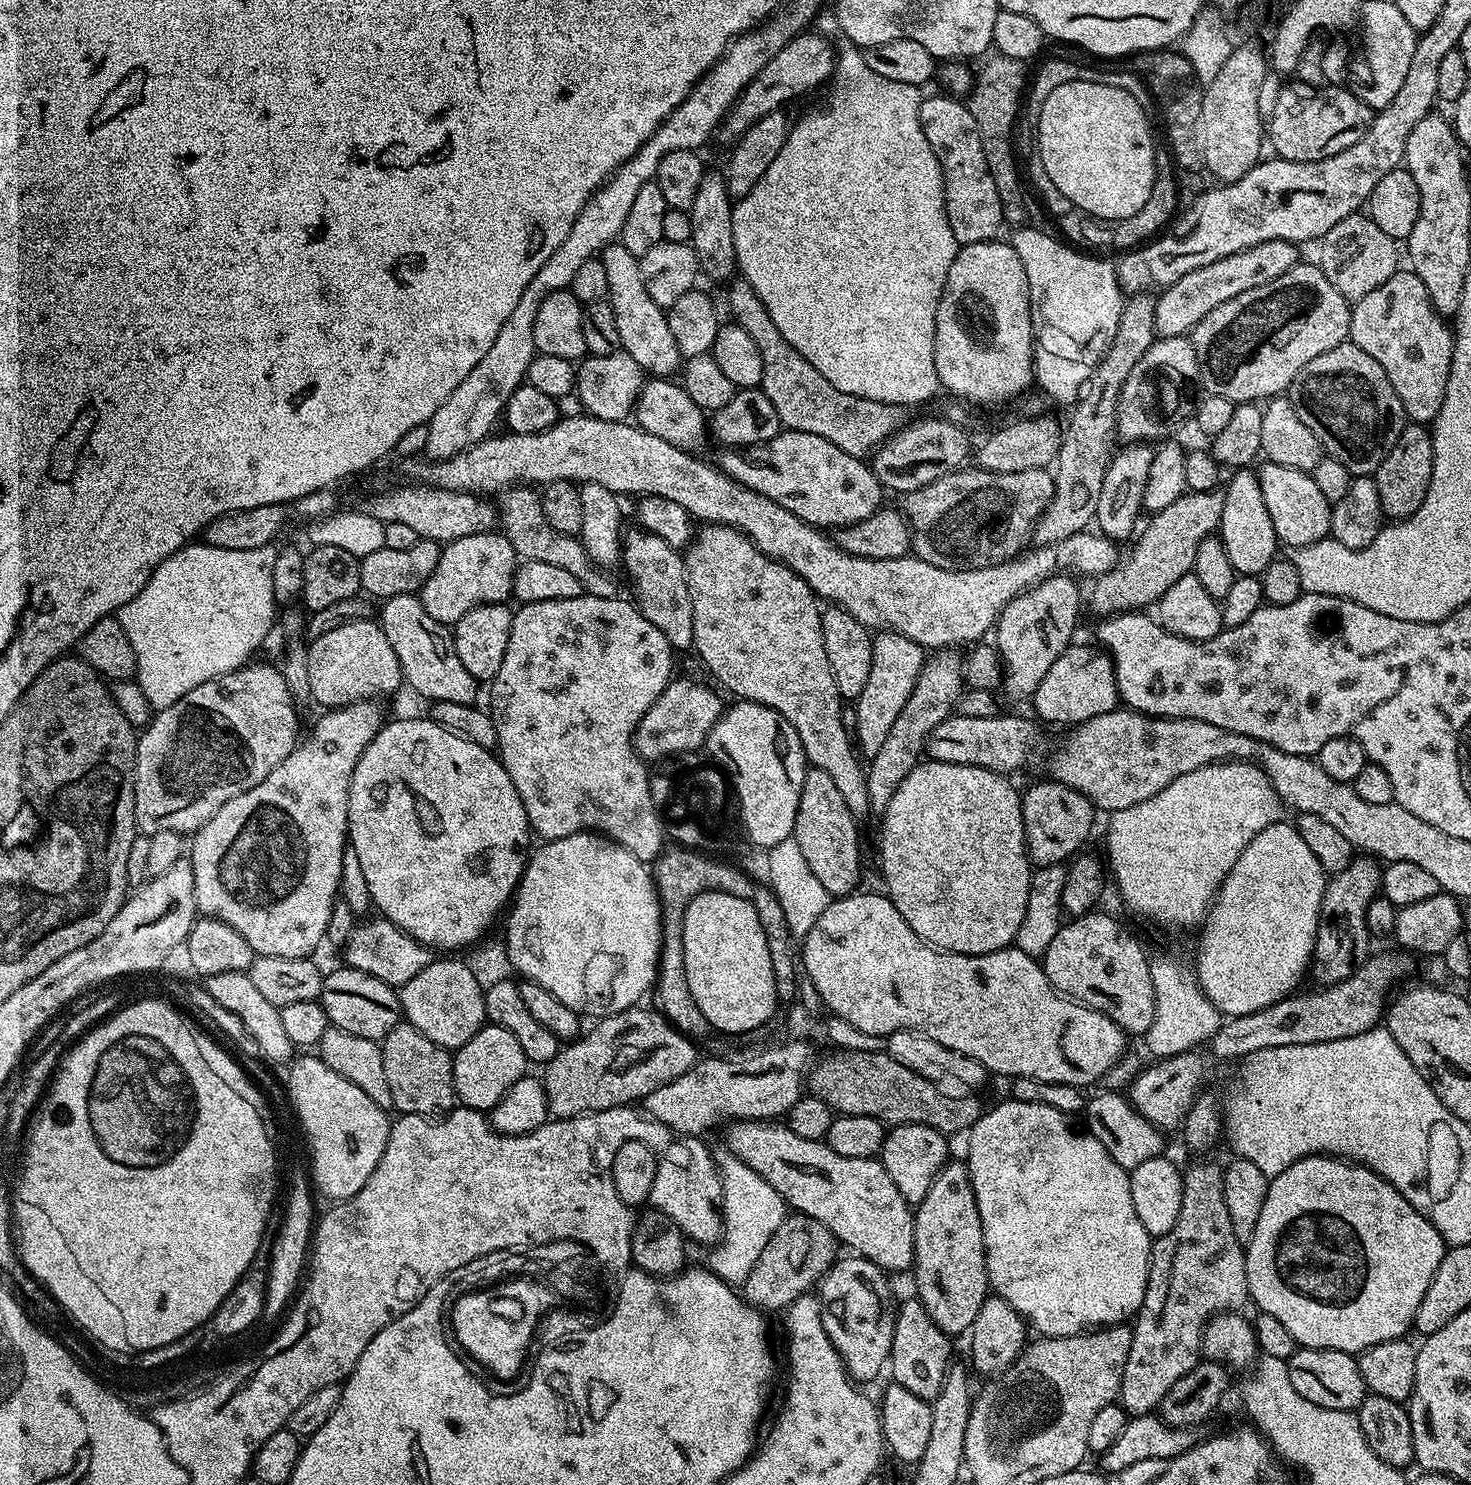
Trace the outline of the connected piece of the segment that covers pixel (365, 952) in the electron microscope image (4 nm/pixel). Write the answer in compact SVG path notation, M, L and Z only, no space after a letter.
M375 918L357 923L350 938L342 945L344 952L343 963L354 970L362 970L366 974L374 974L374 978L382 978L382 982L399 986L410 982L414 974L422 974L426 966L430 966L434 959L433 949L419 944L410 934L406 934L398 926L388 920Z

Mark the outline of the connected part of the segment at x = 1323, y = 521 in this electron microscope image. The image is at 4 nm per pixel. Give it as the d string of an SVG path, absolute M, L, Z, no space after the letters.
M1264 462L1259 465L1258 475L1266 498L1266 510L1270 514L1270 522L1274 522L1276 538L1281 545L1288 544L1289 549L1310 546L1331 533L1332 505L1326 494L1318 490L1311 474L1290 470L1290 466Z

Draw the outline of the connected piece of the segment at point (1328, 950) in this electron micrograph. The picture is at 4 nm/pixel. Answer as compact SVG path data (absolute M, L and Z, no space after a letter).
M1353 858L1346 870L1335 873L1325 883L1320 921L1316 931L1316 945L1312 951L1310 965L1311 979L1316 979L1317 985L1337 984L1364 967L1364 961L1370 955L1366 910L1381 891L1381 875L1381 865L1375 859Z

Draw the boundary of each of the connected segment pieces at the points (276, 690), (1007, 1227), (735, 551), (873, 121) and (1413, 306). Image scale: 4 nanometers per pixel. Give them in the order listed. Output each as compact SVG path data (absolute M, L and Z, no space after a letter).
M249 662L234 672L202 682L202 686L194 686L174 706L159 709L152 723L139 733L132 781L136 827L143 835L150 838L159 832L196 833L230 798L258 786L296 748L298 705L291 698L281 669L276 664L256 663Z
M1008 1098L1006 1102L996 1105L994 1108L981 1111L980 1117L972 1123L972 1127L967 1129L968 1136L968 1157L966 1163L968 1165L968 1173L970 1174L970 1182L974 1190L974 1198L978 1202L978 1218L982 1218L982 1238L984 1239L984 1253L986 1254L986 1270L988 1271L988 1283L991 1291L995 1295L1000 1296L1006 1302L1010 1302L1010 1306L1020 1316L1024 1317L1029 1325L1032 1324L1037 1328L1041 1337L1049 1336L1078 1336L1081 1332L1096 1330L1109 1327L1114 1324L1123 1324L1131 1321L1136 1313L1140 1311L1142 1306L1142 1298L1146 1298L1146 1290L1148 1289L1148 1271L1150 1270L1150 1262L1152 1261L1152 1245L1154 1237L1148 1233L1146 1226L1142 1226L1142 1222L1138 1222L1138 1214L1134 1210L1134 1198L1130 1198L1130 1172L1129 1169L1118 1166L1118 1162L1114 1162L1114 1158L1110 1158L1110 1154L1106 1154L1106 1148L1102 1146L1102 1142L1098 1142L1098 1138L1094 1138L1091 1132L1075 1128L1071 1124L1069 1113L1059 1112L1054 1107L1046 1106L1044 1103L1018 1102L1017 1100Z
M704 524L701 529L701 532L699 529L693 535L686 549L686 555L683 557L688 572L690 602L693 603L692 648L694 652L700 655L701 662L708 667L709 674L717 680L715 683L721 689L729 688L736 695L736 698L740 700L752 700L755 704L772 708L778 714L782 714L782 718L786 718L786 722L790 722L790 726L794 726L794 734L798 734L798 742L802 742L805 761L811 767L824 771L833 780L834 786L838 786L838 791L842 794L842 799L846 801L850 814L858 822L864 822L864 819L870 816L872 812L870 794L866 790L868 774L857 749L854 747L849 725L848 728L844 725L844 712L840 709L842 697L838 686L834 682L834 674L830 674L830 658L826 658L826 646L824 645L822 626L820 625L820 617L822 615L821 601L816 593L810 590L810 586L802 578L798 578L798 574L794 574L794 570L790 570L786 565L772 560L766 554L762 554L762 550L758 550L758 546L754 546L752 539L749 536L743 536L736 528L726 528L722 524Z
M863 66L857 68L841 67L836 89L824 109L816 108L808 112L800 121L793 123L788 129L788 137L778 150L778 158L770 162L770 170L762 174L758 186L746 194L746 198L735 201L732 209L734 222L734 250L736 251L736 267L739 275L754 286L754 294L762 298L762 306L770 310L770 318L774 318L774 326L778 326L782 338L826 378L826 382L838 386L846 394L854 394L858 398L870 398L883 404L924 404L932 400L936 392L941 391L938 370L934 366L934 330L940 299L946 286L948 275L944 268L948 264L948 231L950 224L944 224L948 215L946 208L940 208L944 200L944 179L938 158L934 150L930 150L930 142L926 142L926 134L922 134L920 121L920 102L922 92L917 85L906 82L882 82L880 77L873 76L871 70Z
M1398 270L1378 290L1370 290L1361 300L1351 305L1352 317L1348 334L1351 343L1357 344L1382 370L1386 370L1386 378L1390 378L1390 386L1394 386L1394 394L1402 402L1402 410L1409 421L1425 426L1436 419L1438 410L1442 410L1442 398L1446 398L1446 382L1450 378L1450 366L1454 354L1454 332L1449 321L1433 308L1430 294L1426 294L1426 286L1422 286L1422 278L1418 278L1411 270Z

